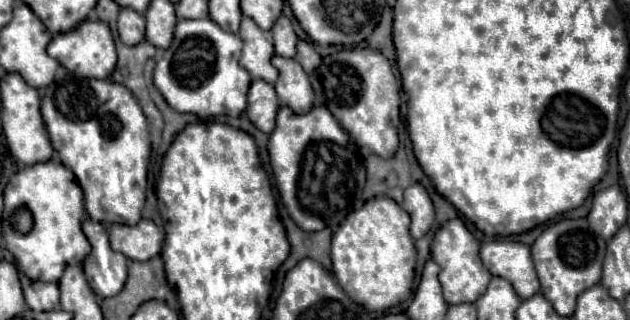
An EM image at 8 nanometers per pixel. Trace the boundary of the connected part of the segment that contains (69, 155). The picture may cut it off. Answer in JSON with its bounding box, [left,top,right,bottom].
[41,77,151,225]

